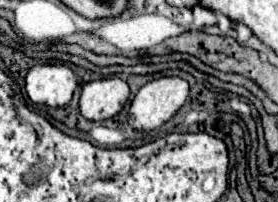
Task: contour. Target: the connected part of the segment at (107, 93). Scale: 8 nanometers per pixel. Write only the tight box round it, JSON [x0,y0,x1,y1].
[80,78,128,122]

